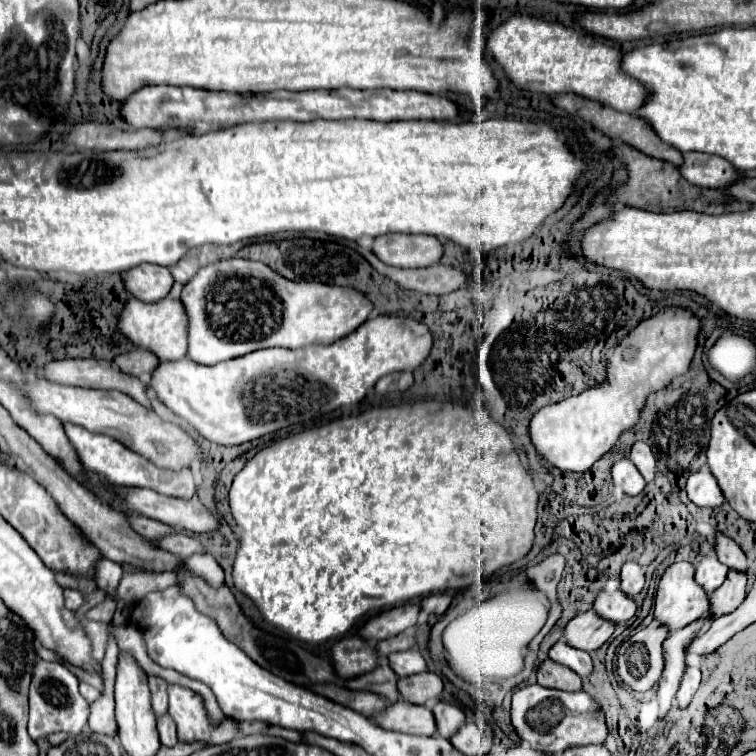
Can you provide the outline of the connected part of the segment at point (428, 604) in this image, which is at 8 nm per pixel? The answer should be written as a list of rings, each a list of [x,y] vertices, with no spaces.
[[[430,594],[430,596],[426,596],[426,598],[420,602],[420,606],[422,606],[422,610],[426,610],[428,614],[442,616],[442,614],[448,610],[450,600],[452,600],[450,594]]]

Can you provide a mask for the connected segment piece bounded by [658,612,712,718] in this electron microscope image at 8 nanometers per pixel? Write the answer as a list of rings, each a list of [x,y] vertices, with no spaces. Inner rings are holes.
[[[706,612],[704,616],[700,616],[698,620],[694,620],[692,624],[670,632],[670,636],[664,640],[662,644],[662,652],[664,652],[664,672],[662,678],[658,682],[658,698],[660,698],[660,718],[666,716],[666,712],[672,708],[674,704],[674,696],[678,690],[678,684],[682,680],[682,674],[686,670],[686,654],[688,654],[688,646],[710,628],[712,616],[710,612]]]

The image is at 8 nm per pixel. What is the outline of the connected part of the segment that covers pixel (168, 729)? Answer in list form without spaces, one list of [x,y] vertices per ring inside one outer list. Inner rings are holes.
[[[162,716],[162,720],[158,720],[158,732],[160,732],[160,742],[162,746],[176,746],[178,744],[178,736],[176,736],[176,724],[174,720],[170,720],[170,716]]]

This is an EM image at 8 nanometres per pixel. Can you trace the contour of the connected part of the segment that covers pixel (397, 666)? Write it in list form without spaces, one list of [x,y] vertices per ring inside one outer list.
[[[406,650],[406,652],[394,652],[388,656],[392,670],[402,678],[402,676],[412,676],[418,672],[426,672],[426,660],[418,650]]]

